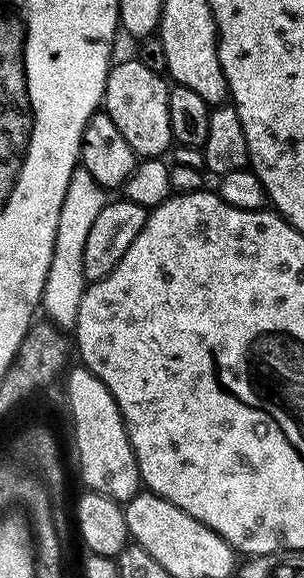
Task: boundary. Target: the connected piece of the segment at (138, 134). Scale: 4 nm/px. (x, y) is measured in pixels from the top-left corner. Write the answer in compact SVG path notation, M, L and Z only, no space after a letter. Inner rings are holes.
M136 58L122 60L113 65L106 79L106 92L102 95L104 111L120 129L132 150L141 159L157 159L173 143L171 123L168 119L168 94L171 85L160 72L148 70L144 62Z

